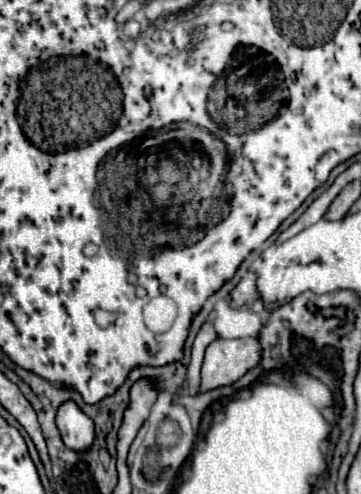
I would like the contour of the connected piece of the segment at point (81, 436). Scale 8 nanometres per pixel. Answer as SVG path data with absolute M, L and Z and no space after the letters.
M67 400L59 406L55 422L67 448L81 452L91 446L95 438L93 420L73 400Z

